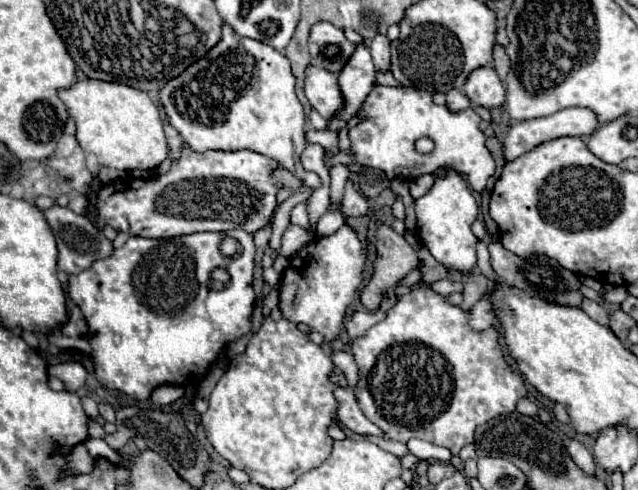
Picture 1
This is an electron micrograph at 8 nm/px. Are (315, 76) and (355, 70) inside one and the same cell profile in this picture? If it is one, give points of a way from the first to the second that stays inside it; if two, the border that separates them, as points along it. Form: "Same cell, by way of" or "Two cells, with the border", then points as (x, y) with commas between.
Two cells, with the border (327, 120), (334, 117), (336, 111), (338, 111), (338, 109), (340, 109), (340, 107), (342, 107), (343, 105), (343, 99), (338, 85), (337, 74)

